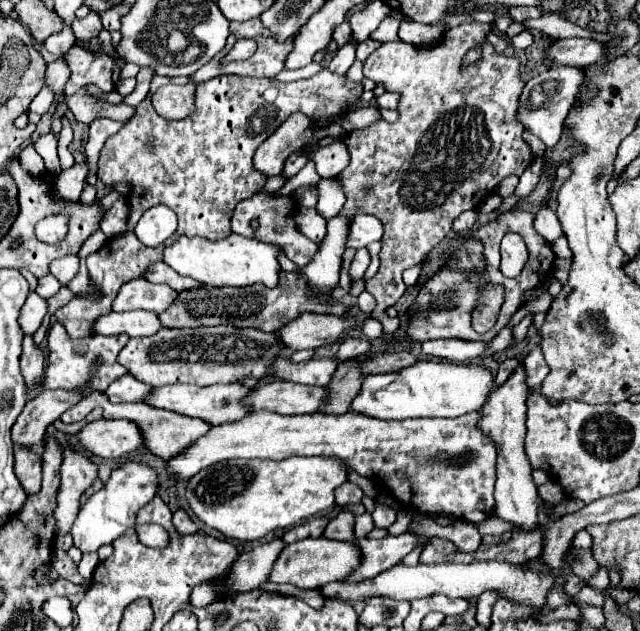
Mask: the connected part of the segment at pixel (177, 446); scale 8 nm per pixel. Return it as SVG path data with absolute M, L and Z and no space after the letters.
M93 391L93 393L87 393L75 407L67 409L63 415L61 415L61 421L63 423L73 423L73 421L81 421L89 411L93 411L95 407L101 407L103 409L103 417L105 419L129 419L129 421L135 421L141 429L143 429L143 435L145 435L145 445L151 453L163 457L163 459L173 459L177 455L181 455L185 449L189 449L191 445L197 443L199 437L203 437L203 433L207 435L207 431L211 429L211 423L203 421L203 419L195 419L195 417L187 417L187 415L179 415L179 413L171 413L171 411L163 411L163 409L155 409L147 403L139 403L139 405L127 405L127 403L111 403L107 399L105 393L99 393L99 391Z

